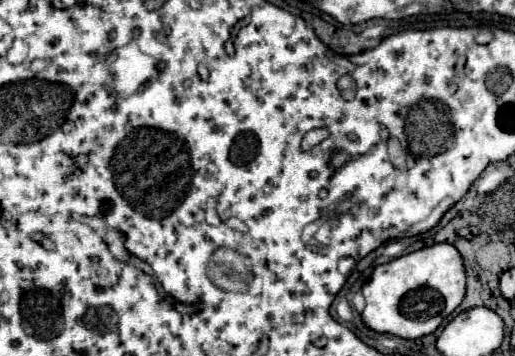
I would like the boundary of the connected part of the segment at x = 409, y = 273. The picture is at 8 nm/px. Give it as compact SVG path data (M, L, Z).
M449 243L423 247L389 263L375 267L371 281L363 285L367 301L361 317L377 333L417 339L433 333L465 297L465 267L461 253Z

